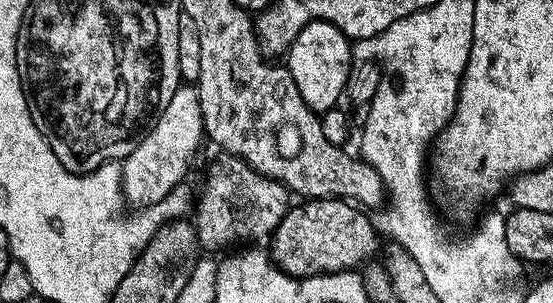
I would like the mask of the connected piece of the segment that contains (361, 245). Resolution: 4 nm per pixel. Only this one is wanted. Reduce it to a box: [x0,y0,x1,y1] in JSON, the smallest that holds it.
[271,197,378,279]

